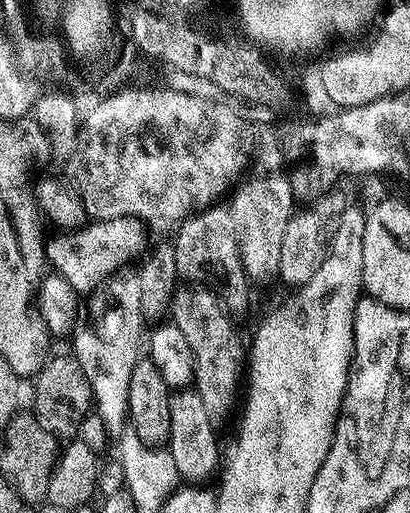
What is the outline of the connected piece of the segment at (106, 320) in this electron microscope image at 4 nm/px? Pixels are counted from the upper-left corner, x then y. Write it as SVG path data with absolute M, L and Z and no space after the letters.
M111 278L105 286L89 296L90 320L87 323L85 320L72 336L72 354L80 369L84 369L84 377L88 377L94 394L93 410L104 423L110 437L121 436L128 426L128 381L140 358L138 346L144 343L140 285L137 278L122 278Z

